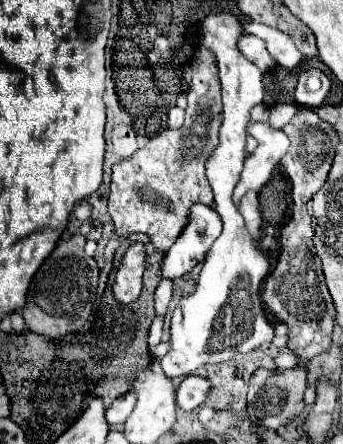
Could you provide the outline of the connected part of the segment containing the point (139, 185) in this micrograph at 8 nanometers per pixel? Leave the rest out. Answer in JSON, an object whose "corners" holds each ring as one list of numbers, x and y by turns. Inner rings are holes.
{"corners":[[198,48,192,58,192,86,188,90,188,108,186,108,186,122,178,130,164,130,162,134,154,136,144,148,136,150,130,158,120,160,112,166,112,184,108,196,108,210,114,220,114,228,118,236,128,238,130,234,146,234,152,246,158,252,168,252,168,248,178,240,184,224,188,224,188,208,192,204,208,204,214,208,212,188,206,178,206,160,216,148,218,130,222,124,222,100,220,100,220,80,216,58,208,48]]}

